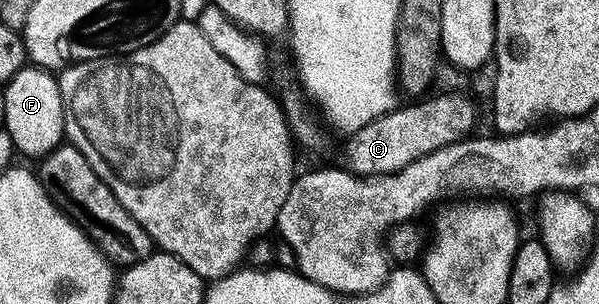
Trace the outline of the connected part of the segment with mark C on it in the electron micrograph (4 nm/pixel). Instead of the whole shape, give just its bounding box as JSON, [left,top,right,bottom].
[346,95,477,176]

